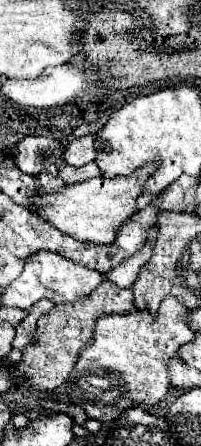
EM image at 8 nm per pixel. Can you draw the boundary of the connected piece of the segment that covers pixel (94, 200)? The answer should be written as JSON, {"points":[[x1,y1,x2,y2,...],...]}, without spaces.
{"points":[[146,164,134,170,130,176,116,176,116,178,104,178,104,180,90,178,86,182,70,184,62,192,38,194,30,210,40,214,46,222,50,222,62,234,72,236,74,240,110,244,114,242,122,222,126,222,136,212,136,198,142,194,142,186,154,170,156,170,154,164]]}

